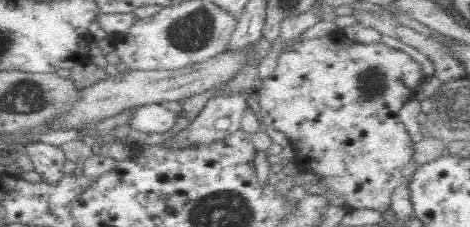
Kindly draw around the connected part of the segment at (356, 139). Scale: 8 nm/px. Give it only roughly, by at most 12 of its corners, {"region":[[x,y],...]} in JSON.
{"region":[[340,32],[283,48],[258,118],[350,210],[388,210],[424,80]]}

